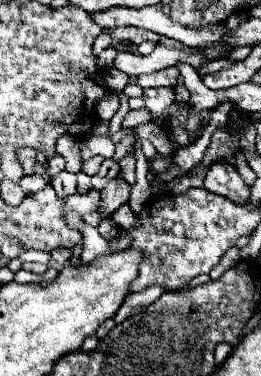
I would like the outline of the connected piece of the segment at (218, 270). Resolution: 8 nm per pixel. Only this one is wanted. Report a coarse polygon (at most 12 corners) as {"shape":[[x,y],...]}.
{"shape":[[237,247],[223,255],[217,267],[209,273],[211,279],[219,279],[227,269],[235,267],[241,259]]}

